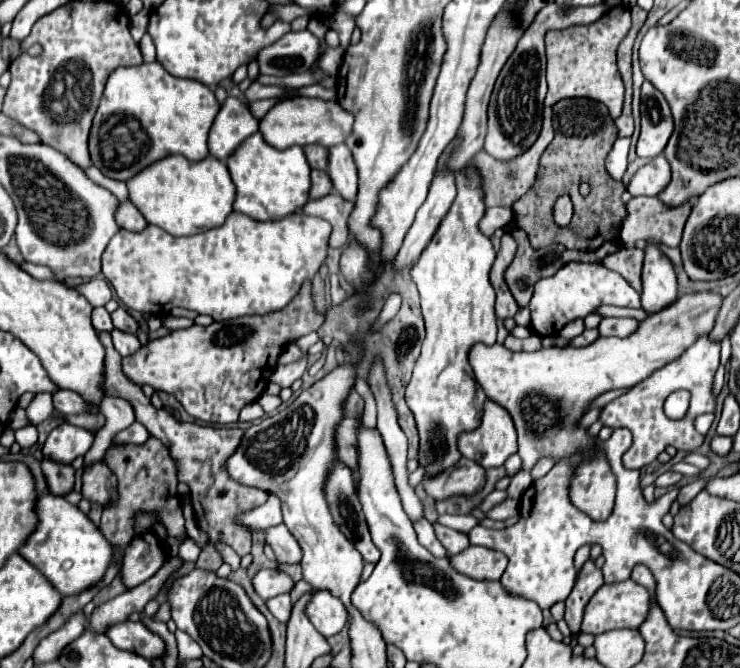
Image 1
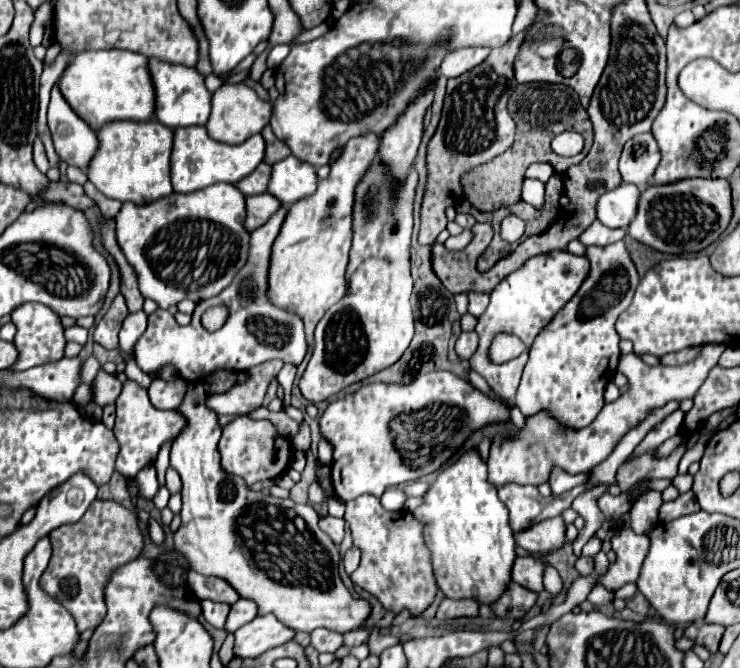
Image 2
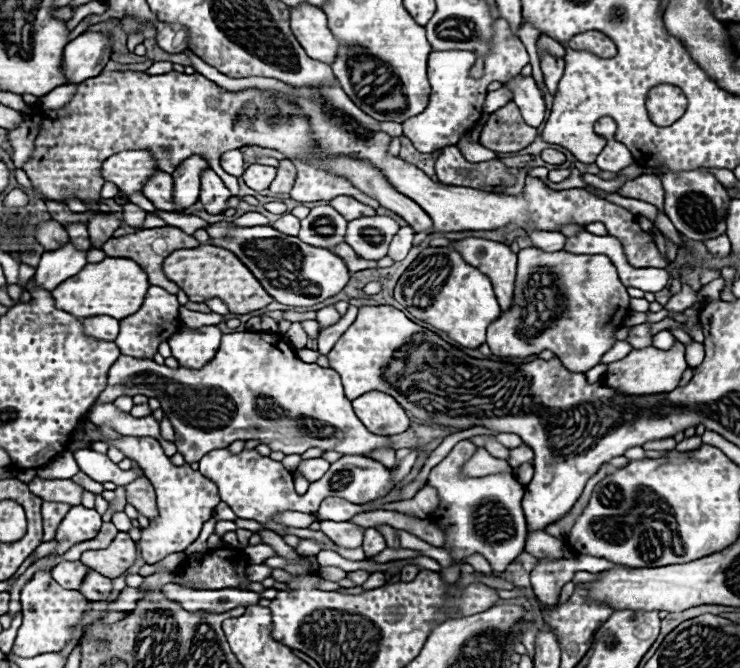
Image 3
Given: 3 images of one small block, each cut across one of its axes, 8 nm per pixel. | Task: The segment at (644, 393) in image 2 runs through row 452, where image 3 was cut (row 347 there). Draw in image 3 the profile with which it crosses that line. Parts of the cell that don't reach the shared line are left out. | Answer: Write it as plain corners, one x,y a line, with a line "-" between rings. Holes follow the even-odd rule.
524,248
518,252
518,274
514,290
514,306
488,326
486,344
492,354
500,358
524,360
532,354
552,350
570,372
586,372
596,366
616,342
614,332
628,316
630,296
620,282
614,264
602,254
570,254
570,252
542,252
538,248

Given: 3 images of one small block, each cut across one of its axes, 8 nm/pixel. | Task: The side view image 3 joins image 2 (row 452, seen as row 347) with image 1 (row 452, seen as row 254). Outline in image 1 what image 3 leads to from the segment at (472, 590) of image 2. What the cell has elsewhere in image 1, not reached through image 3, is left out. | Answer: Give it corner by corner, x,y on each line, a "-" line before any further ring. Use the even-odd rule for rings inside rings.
470,170
466,176
458,174
456,184
458,184
458,196
456,196
450,212
440,222
440,228
436,230
432,242
426,246
420,260
412,268
412,278
420,290
422,316
426,322
426,338
422,344
420,358
416,360
416,366
414,366
412,380
406,386
406,404
412,410
412,414
414,414
414,410
420,412
416,418
416,428
418,428
418,436
420,436
418,460
426,468
424,480
432,478
444,470
454,468
458,464
458,460
462,458
462,454
458,450
458,436
462,432
472,432
480,426
486,394
480,388
480,384
474,380
472,366
468,364
468,352
474,344
492,346
496,342
496,314
494,314
496,296
494,296
494,288
488,280
488,272
496,258
496,252
492,248
490,238
478,230
478,222
486,210
482,180
478,178
478,174
474,170
-
436,432
440,432
444,436
444,442
440,444
440,448
436,448
436,456
434,456
434,450
432,450
432,456
428,456
428,450
424,450
424,444
432,442

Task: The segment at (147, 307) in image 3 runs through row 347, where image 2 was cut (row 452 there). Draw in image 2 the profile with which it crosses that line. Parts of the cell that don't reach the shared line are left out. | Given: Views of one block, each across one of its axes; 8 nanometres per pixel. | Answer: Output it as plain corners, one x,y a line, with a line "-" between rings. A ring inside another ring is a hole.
126,380
122,384
122,392
116,400
114,436
120,444
120,452
116,458
116,470
126,478
134,478
142,468
154,464
162,444
176,440
186,424
188,424
188,420
178,410
154,408
148,398
148,392
134,380

